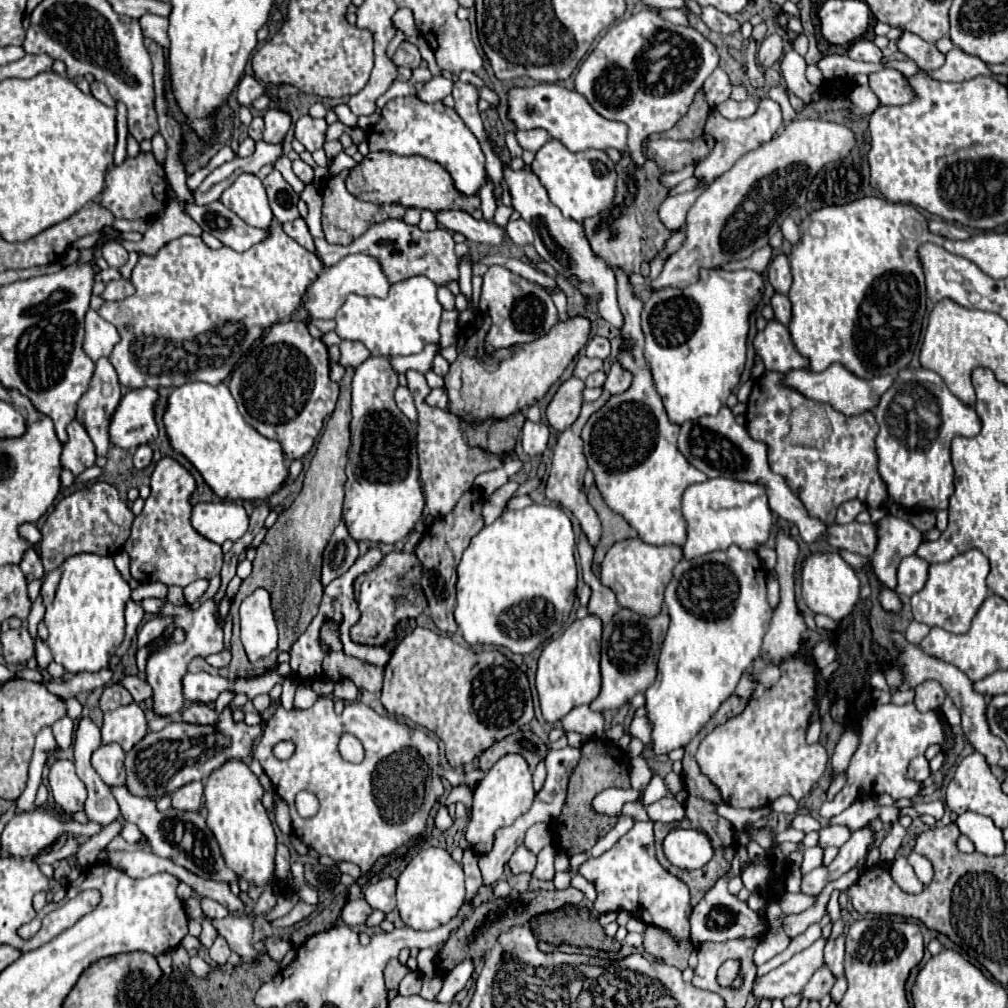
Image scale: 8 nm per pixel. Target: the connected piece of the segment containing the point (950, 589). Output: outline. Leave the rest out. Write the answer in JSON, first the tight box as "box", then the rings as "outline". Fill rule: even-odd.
{"box":[911,550,989,634],"outline":[[[967,550],[957,558],[951,558],[943,564],[929,566],[929,580],[921,592],[911,598],[913,618],[927,626],[939,626],[953,634],[965,634],[969,630],[971,618],[979,606],[989,596],[985,578],[989,574],[989,560],[979,550]]]}

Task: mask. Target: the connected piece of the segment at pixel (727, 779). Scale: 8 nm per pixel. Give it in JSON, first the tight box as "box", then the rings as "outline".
{"box":[697,656,827,808],"outline":[[[791,656],[773,666],[761,658],[755,662],[753,674],[759,686],[743,714],[709,732],[697,750],[701,772],[719,788],[723,802],[733,808],[765,806],[783,794],[801,800],[827,764],[821,744],[805,744],[807,720],[815,708],[815,670],[809,660]]]}

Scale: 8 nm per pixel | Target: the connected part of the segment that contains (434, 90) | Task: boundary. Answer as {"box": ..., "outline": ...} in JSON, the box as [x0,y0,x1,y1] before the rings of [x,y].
{"box":[417,76,453,102],"outline":[[[433,76],[417,96],[423,96],[425,102],[439,102],[447,94],[451,94],[451,86],[453,86],[453,80],[447,80],[443,76]]]}

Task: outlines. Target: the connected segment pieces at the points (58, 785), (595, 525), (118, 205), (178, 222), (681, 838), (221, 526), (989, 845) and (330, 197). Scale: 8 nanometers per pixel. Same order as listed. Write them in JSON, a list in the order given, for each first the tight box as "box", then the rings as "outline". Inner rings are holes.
[{"box":[49,760,87,814],"outline":[[[57,760],[49,770],[49,788],[55,804],[69,812],[77,814],[85,810],[87,790],[81,778],[75,774],[75,764],[71,760]]]},{"box":[545,390,609,546],"outline":[[[603,390],[603,394],[599,396],[599,400],[595,402],[589,402],[589,404],[583,404],[583,410],[579,414],[579,418],[575,420],[573,426],[569,426],[567,430],[563,430],[559,434],[559,442],[555,446],[555,456],[553,456],[553,466],[551,466],[551,472],[549,472],[549,480],[547,480],[547,488],[545,488],[545,494],[549,500],[553,502],[559,502],[563,508],[569,508],[571,514],[579,520],[583,532],[587,534],[591,546],[597,546],[599,542],[599,536],[601,536],[601,520],[597,518],[597,512],[593,510],[593,506],[589,504],[587,500],[587,494],[585,494],[585,486],[581,482],[581,476],[585,476],[587,472],[587,462],[585,462],[585,452],[583,452],[583,438],[581,438],[581,430],[585,426],[585,422],[589,420],[589,416],[593,412],[597,412],[607,400],[609,400],[609,392]]]},{"box":[101,154,167,218],"outline":[[[139,154],[137,158],[127,158],[121,166],[113,166],[105,174],[105,190],[101,194],[101,204],[109,208],[115,218],[151,218],[157,216],[167,202],[167,178],[161,164],[157,164],[153,154]]]},{"box":[121,202,201,254],"outline":[[[169,202],[165,208],[165,216],[151,224],[151,228],[145,232],[141,242],[123,240],[121,244],[127,250],[137,250],[139,254],[155,254],[161,246],[165,246],[167,242],[171,242],[183,234],[201,236],[201,228],[187,214],[183,214],[183,208],[179,202]]]},{"box":[663,828,713,870],"outline":[[[673,828],[663,840],[663,852],[681,870],[699,870],[713,858],[709,834],[697,828]]]},{"box":[193,502,249,542],"outline":[[[201,502],[193,508],[193,528],[211,542],[237,542],[249,528],[249,516],[235,502]]]},{"box":[955,812,1005,856],"outline":[[[965,812],[965,814],[957,816],[955,826],[961,830],[961,834],[971,838],[977,852],[987,854],[987,856],[1003,854],[1005,840],[1001,836],[1001,830],[997,830],[997,826],[993,826],[993,820],[989,816]]]},{"box":[323,170,405,244],"outline":[[[349,170],[339,172],[337,176],[329,178],[323,188],[323,230],[325,230],[325,240],[331,244],[351,244],[355,238],[359,238],[363,232],[369,230],[375,222],[383,222],[387,218],[403,218],[405,206],[401,204],[373,204],[373,202],[363,202],[355,198],[353,194],[347,192],[345,180],[349,176]]]}]

